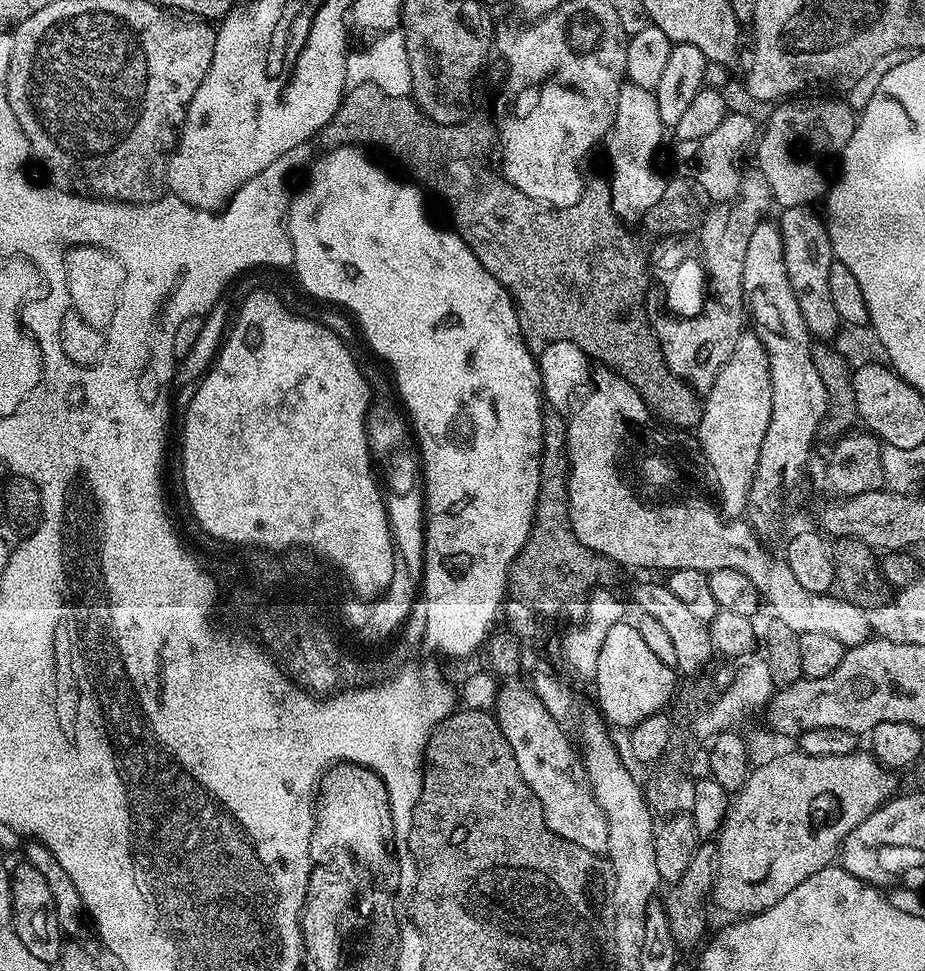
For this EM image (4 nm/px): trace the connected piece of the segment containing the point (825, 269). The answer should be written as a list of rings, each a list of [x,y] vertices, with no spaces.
[[[803,204],[783,209],[779,214],[778,227],[782,238],[782,250],[786,262],[786,274],[790,278],[790,286],[794,290],[794,298],[798,298],[798,310],[802,310],[802,318],[806,318],[806,326],[813,337],[820,342],[831,341],[831,336],[839,328],[842,321],[838,310],[834,310],[834,301],[830,299],[830,266],[833,262],[832,247],[828,237],[828,226],[823,215],[816,213],[815,207]]]

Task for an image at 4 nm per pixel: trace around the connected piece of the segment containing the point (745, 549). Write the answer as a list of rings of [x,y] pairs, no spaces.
[[[599,370],[593,371],[590,376],[590,386],[592,389],[588,392],[588,397],[575,405],[576,413],[569,415],[566,422],[572,425],[572,436],[563,433],[562,440],[566,445],[566,520],[570,525],[570,531],[578,542],[582,542],[582,546],[586,546],[590,550],[594,550],[599,556],[604,556],[607,560],[621,569],[624,568],[664,568],[663,570],[671,570],[674,568],[685,568],[686,570],[702,570],[710,573],[714,570],[739,570],[742,574],[746,574],[746,578],[750,578],[750,582],[754,582],[754,586],[760,591],[760,599],[765,605],[772,607],[771,615],[778,622],[790,626],[790,630],[794,630],[800,634],[827,634],[829,638],[838,638],[838,642],[842,642],[845,649],[852,648],[856,644],[864,644],[870,638],[868,632],[868,616],[869,613],[851,604],[850,601],[841,598],[836,594],[826,592],[815,592],[814,590],[806,590],[801,584],[795,580],[794,574],[790,570],[790,566],[779,555],[771,556],[766,549],[763,548],[761,537],[757,536],[749,527],[747,519],[744,518],[725,518],[723,515],[713,515],[710,508],[706,508],[703,504],[684,504],[684,508],[664,508],[664,512],[648,512],[648,508],[640,508],[640,504],[632,504],[632,500],[628,500],[628,492],[624,492],[624,488],[620,488],[620,484],[616,484],[616,476],[612,476],[612,452],[616,452],[616,436],[620,436],[620,428],[624,428],[624,420],[643,420],[644,410],[647,408],[646,402],[638,394],[638,390],[633,386],[625,387],[624,382],[616,380],[615,376],[607,375]]]

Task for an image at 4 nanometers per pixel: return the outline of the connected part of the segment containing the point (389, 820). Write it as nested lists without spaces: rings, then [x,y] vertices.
[[[337,764],[325,771],[316,797],[316,821],[308,838],[308,858],[320,860],[320,852],[380,852],[388,855],[391,829],[394,827],[394,810],[390,806],[390,794],[386,782],[374,770],[363,768],[361,764]]]

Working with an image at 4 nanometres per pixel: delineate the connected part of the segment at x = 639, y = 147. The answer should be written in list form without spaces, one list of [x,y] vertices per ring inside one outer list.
[[[621,84],[616,109],[612,115],[612,126],[602,144],[602,149],[608,155],[606,179],[612,195],[612,213],[621,221],[643,221],[651,208],[661,207],[660,199],[666,180],[652,169],[652,155],[663,142],[664,132],[666,126],[658,115],[655,91],[640,88],[637,84]]]

